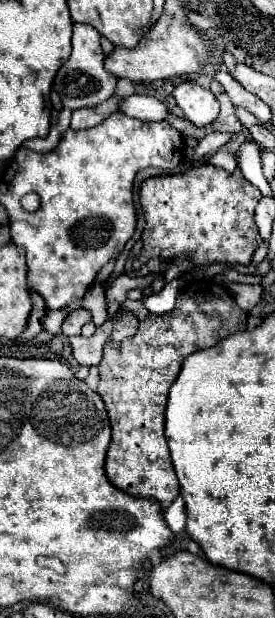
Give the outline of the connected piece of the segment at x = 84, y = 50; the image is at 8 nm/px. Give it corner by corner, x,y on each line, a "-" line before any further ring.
76,23
74,25
74,33
72,33
72,53
68,57
68,61
58,69
56,77
54,77
54,91
60,95
62,99
62,111
58,117
58,131
66,131
68,123
70,123
70,115
74,109
80,107
90,107
90,105
98,105
102,101
106,101
110,95
114,95
116,89
116,77
110,75
104,69
104,53
100,47
100,33
94,27

